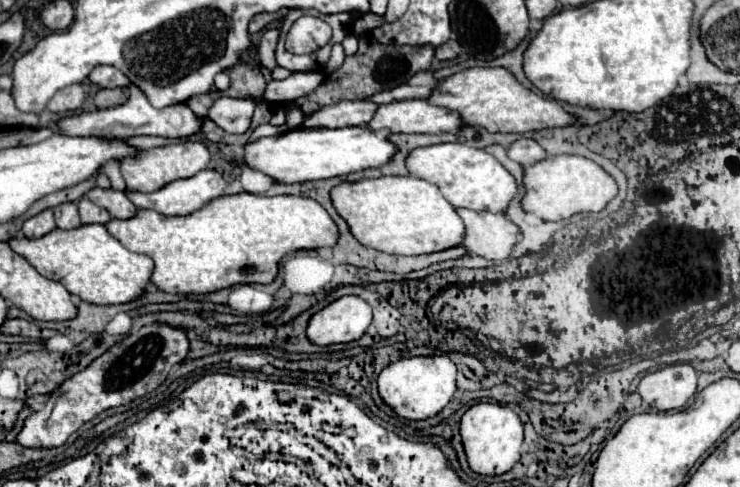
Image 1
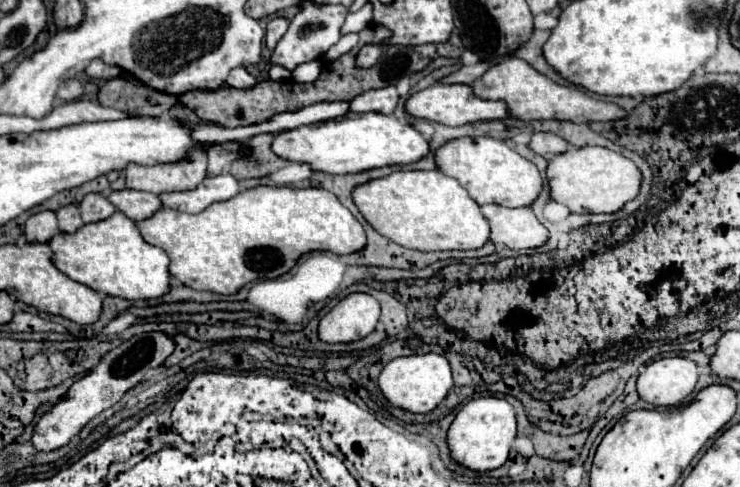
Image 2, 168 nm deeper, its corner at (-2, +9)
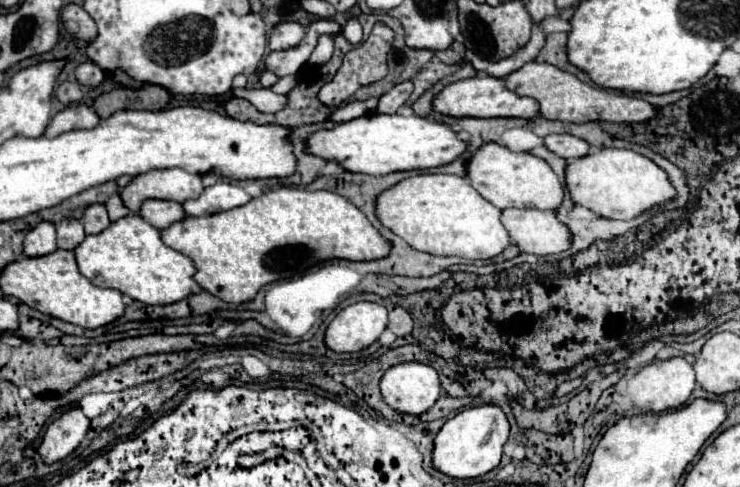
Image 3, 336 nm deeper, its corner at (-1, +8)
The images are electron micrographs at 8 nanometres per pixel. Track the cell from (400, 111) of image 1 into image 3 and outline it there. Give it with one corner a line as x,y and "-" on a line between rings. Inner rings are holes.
476,75
464,81
456,81
446,85
434,99
432,109
440,115
448,117
520,117
534,119
538,115
538,103
530,97
518,97
504,87
502,79
494,79
488,75

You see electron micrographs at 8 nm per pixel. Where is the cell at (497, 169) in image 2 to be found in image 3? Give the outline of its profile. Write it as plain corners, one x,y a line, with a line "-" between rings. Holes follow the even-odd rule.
484,143
470,155
466,163
466,179
488,203
498,209
534,207
554,211
562,203
564,195
560,179
544,159
530,153
514,153
498,143

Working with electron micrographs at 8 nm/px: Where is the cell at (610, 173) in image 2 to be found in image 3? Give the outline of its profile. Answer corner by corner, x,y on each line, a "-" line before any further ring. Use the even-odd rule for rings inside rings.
598,149
566,165
566,187
574,205
586,207
604,219
634,219
642,211
674,197
666,173
650,159
628,149

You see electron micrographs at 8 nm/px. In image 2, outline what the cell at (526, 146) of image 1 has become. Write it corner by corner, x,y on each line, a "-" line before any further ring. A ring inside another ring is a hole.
547,132
533,134
529,146
531,146
531,150
535,150
537,154
541,154
545,158
553,158
553,156
563,154
563,152
567,152
571,148
569,142
565,142
557,134
547,134

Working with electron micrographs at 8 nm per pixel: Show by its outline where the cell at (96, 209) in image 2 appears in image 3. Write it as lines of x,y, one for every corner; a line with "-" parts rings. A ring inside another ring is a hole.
94,203
86,209
84,217
82,217
82,223
84,223
84,229
86,233
94,235
94,233
100,233
104,231
108,225
110,225
110,219
108,219
108,211
104,205
100,203

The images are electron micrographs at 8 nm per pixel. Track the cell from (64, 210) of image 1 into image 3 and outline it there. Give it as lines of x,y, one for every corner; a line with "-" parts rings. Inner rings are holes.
66,217
60,223
56,223
56,231
58,231
58,247
60,249
74,249
86,237
82,221
78,221
74,217

